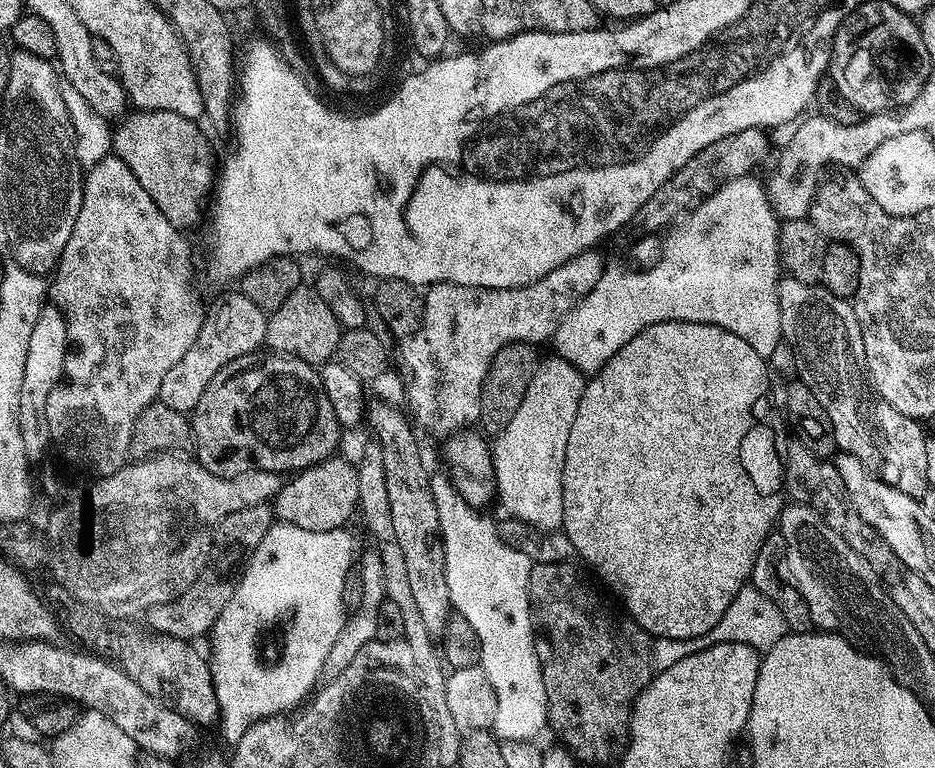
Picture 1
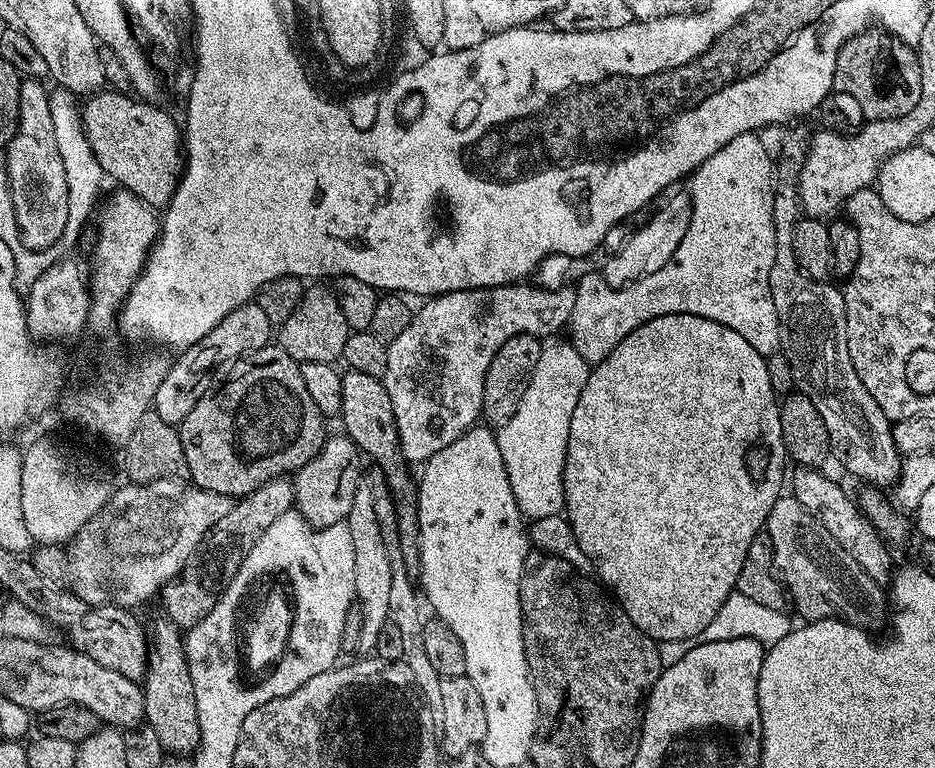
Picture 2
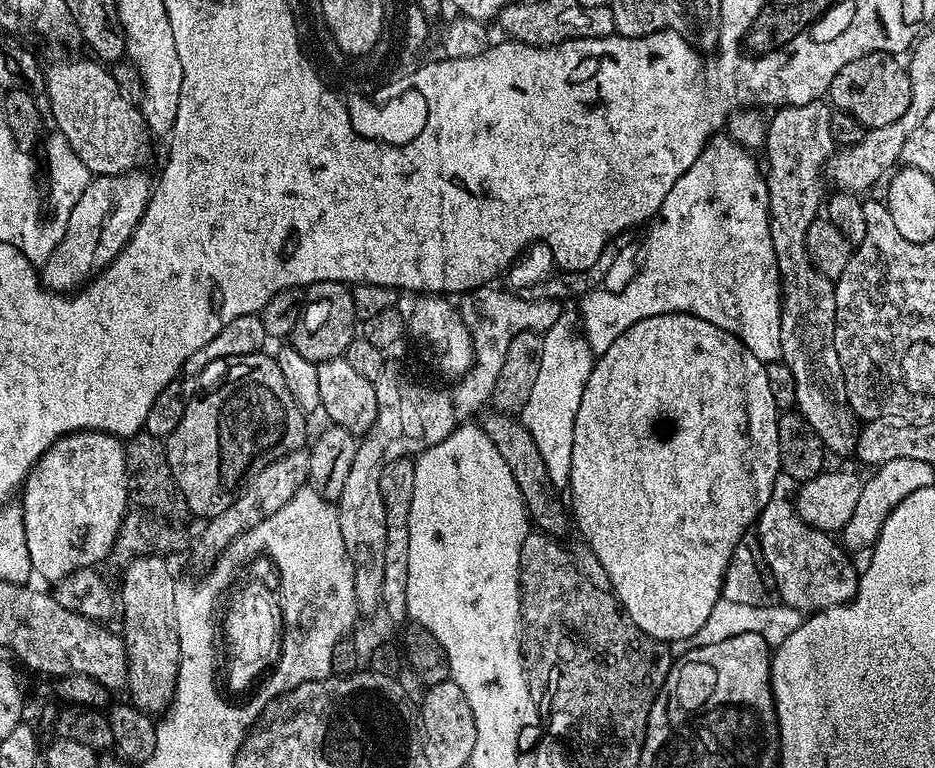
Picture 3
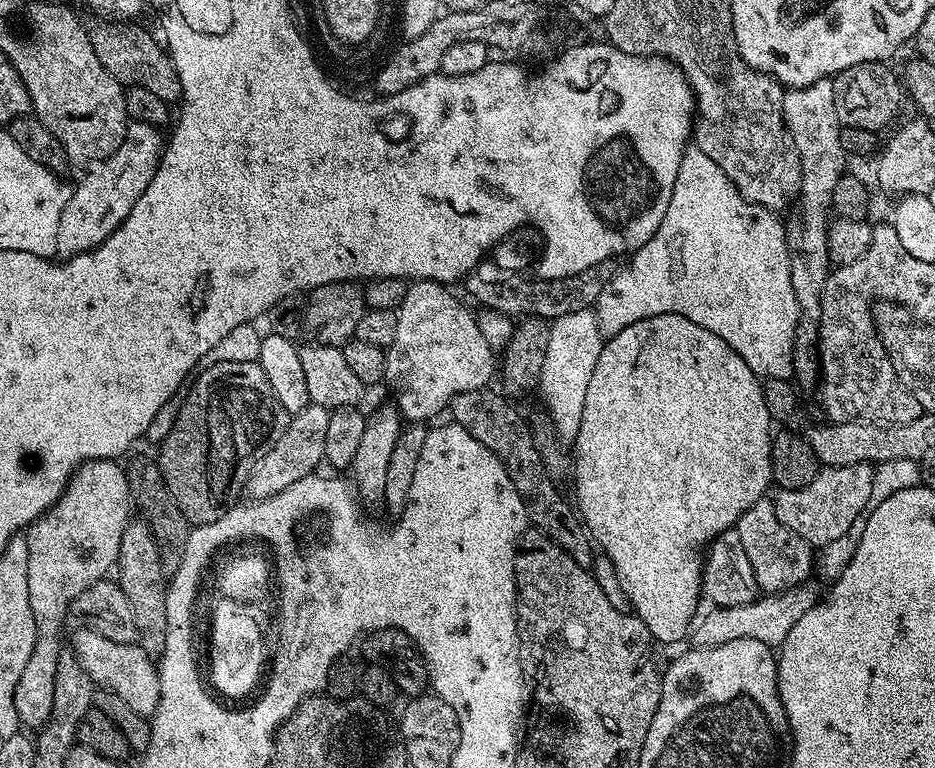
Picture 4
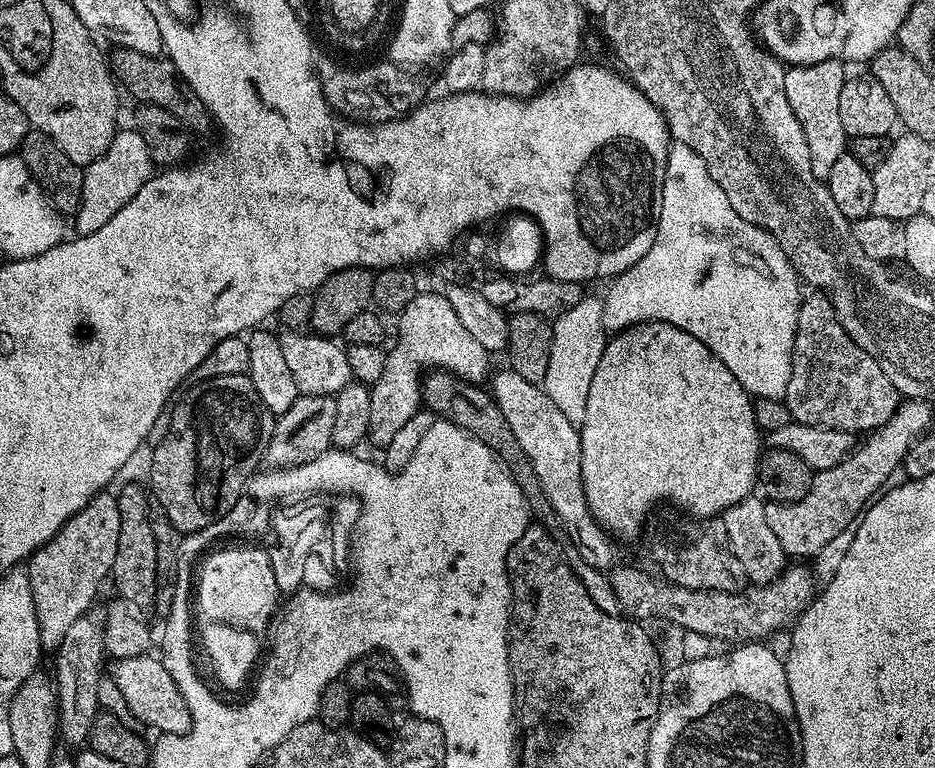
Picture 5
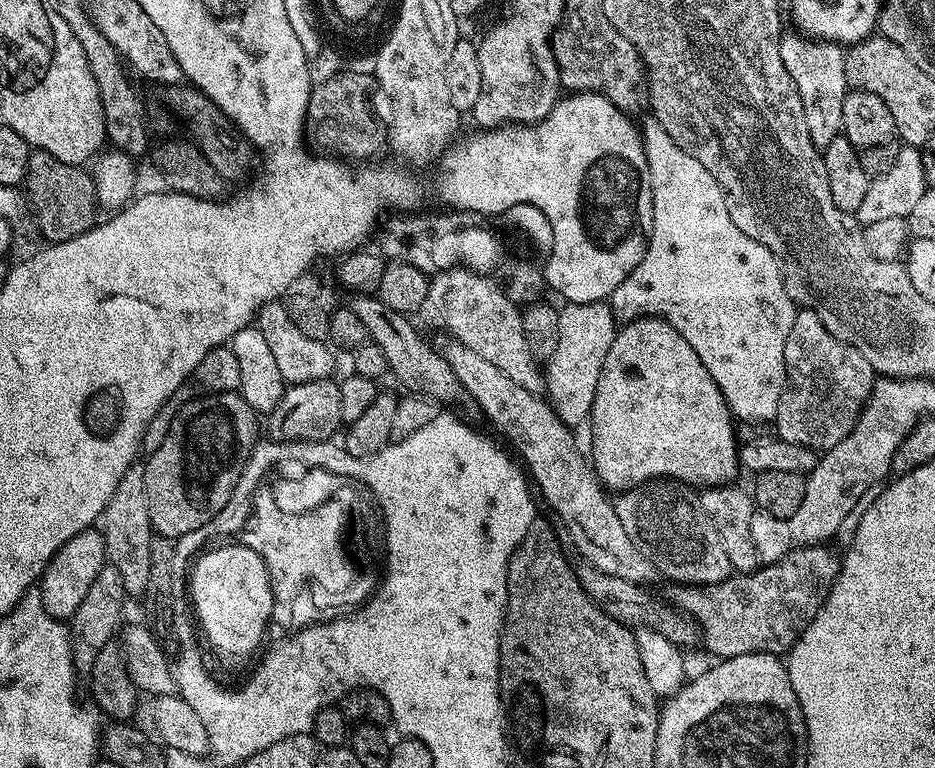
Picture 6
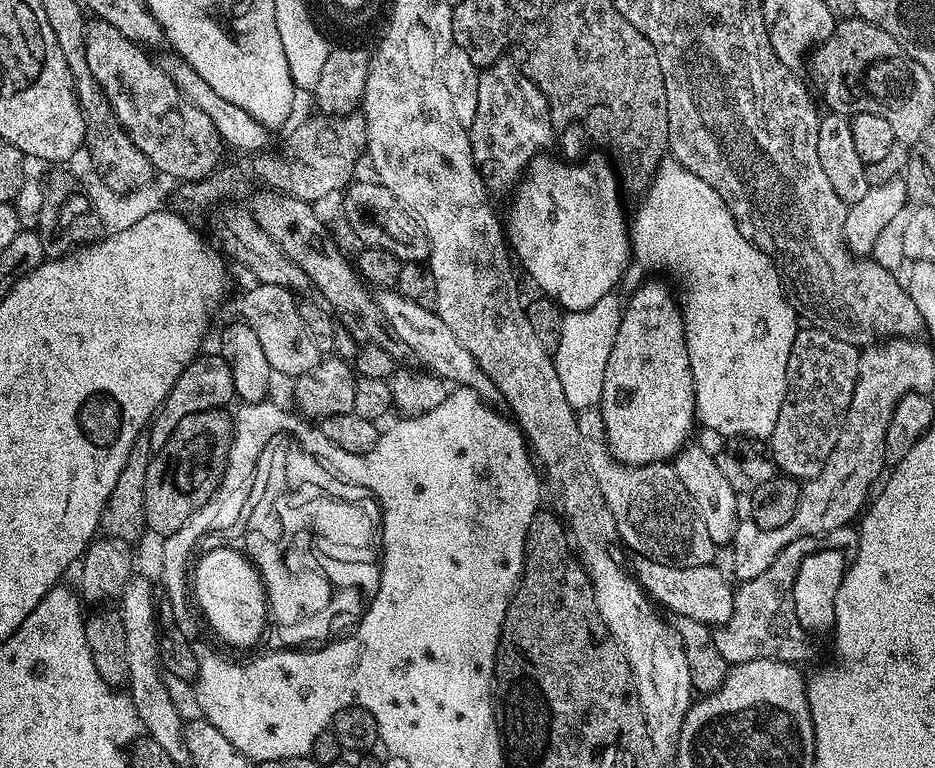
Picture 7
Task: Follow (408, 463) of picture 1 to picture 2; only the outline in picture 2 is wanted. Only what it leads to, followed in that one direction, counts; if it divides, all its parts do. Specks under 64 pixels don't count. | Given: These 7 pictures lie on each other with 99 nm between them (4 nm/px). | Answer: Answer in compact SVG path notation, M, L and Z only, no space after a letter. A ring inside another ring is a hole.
M345 371L340 377L342 382L342 406L338 417L344 423L343 435L348 436L365 457L376 460L375 467L383 472L384 480L392 491L396 502L396 521L402 554L406 562L406 570L410 574L420 571L420 527L416 521L416 490L418 487L414 476L408 473L409 465L400 452L398 430L394 422L394 410L390 406L390 394L386 394L386 386L379 376Z

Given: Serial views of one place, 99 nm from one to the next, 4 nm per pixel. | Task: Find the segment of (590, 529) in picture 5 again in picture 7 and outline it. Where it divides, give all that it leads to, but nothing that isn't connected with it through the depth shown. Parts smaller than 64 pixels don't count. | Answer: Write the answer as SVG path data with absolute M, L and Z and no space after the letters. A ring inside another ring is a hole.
M395 290L377 291L375 298L378 306L382 306L382 314L386 318L388 327L396 335L396 339L407 346L409 353L415 356L416 352L417 358L425 364L423 367L431 375L442 377L452 386L472 388L486 401L496 402L501 399L494 382L480 369L478 362L474 362L474 354L470 354L470 350L466 350L466 346L462 346L462 342L454 338L454 330L450 330L450 326L442 322L436 311L426 306L418 306L418 302L410 302ZM636 556L633 561L630 568L637 582L661 609L669 608L676 616L694 618L694 622L702 622L709 626L725 624L730 618L734 610L734 584L726 572L724 577L723 570L716 568L715 563L693 568L679 568L659 564L648 560L645 556Z

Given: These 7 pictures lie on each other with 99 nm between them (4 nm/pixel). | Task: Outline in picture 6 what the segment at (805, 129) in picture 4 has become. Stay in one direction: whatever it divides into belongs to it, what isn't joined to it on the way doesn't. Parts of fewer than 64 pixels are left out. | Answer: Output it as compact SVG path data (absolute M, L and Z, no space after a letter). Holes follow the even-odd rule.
M785 31L780 38L780 53L786 70L790 70L790 78L794 78L794 86L798 90L798 98L802 98L802 110L806 118L806 128L810 130L810 138L814 138L816 147L823 150L826 145L842 132L842 102L850 90L848 79L844 73L845 49L832 40L814 40L799 31Z

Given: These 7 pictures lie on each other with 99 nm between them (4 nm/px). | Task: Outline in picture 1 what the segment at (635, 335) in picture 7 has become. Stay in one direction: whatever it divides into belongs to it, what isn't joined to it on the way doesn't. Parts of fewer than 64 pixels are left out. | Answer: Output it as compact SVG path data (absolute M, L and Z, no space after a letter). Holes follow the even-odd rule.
M667 320L666 322L658 322L654 326L642 330L634 338L630 338L630 342L622 345L618 350L618 354L614 354L614 358L610 358L597 372L591 373L590 379L585 383L584 393L578 402L578 414L574 414L574 426L570 426L570 438L566 442L566 458L562 470L562 514L564 515L562 531L570 538L576 556L579 559L584 559L612 587L612 592L618 599L624 600L623 611L631 616L633 622L643 632L647 632L649 637L656 640L665 640L666 638L689 640L714 630L714 626L718 626L722 614L726 614L730 602L734 602L734 598L739 594L741 588L749 583L754 558L758 558L758 550L762 546L762 542L774 530L774 525L777 523L782 507L780 496L782 497L784 492L784 461L782 459L781 441L776 441L780 436L782 420L778 412L778 417L776 417L776 412L772 409L772 400L768 397L768 376L770 377L770 369L765 357L760 356L758 350L754 350L754 346L750 346L750 342L746 342L746 338L738 338L738 334L730 334L730 330L726 330L717 324Z

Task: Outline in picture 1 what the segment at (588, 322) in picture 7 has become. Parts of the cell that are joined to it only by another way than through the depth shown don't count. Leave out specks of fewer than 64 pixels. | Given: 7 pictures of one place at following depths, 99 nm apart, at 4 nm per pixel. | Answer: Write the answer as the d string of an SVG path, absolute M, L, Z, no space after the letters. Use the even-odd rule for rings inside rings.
M549 354L545 360L543 357L536 365L534 378L530 378L530 386L526 386L526 394L522 398L518 410L514 410L514 418L510 418L510 422L506 422L506 426L502 431L495 433L494 439L490 444L492 450L492 465L494 466L494 474L496 475L495 499L500 499L501 506L508 511L505 513L507 513L511 519L521 520L524 524L529 524L531 528L538 528L542 532L559 529L564 522L564 515L562 514L562 470L564 469L564 459L566 458L566 442L570 438L570 426L574 426L574 414L578 414L578 402L584 393L585 383L585 373L580 372L574 366L570 366L570 362L566 362L555 354Z

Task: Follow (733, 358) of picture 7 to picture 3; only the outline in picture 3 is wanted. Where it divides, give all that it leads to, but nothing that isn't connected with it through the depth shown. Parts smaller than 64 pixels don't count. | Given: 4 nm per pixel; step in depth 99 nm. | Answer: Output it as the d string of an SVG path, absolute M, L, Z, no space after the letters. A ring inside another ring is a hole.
M713 138L698 154L694 166L674 182L670 194L666 194L666 202L662 202L658 215L651 221L648 232L648 245L644 248L644 265L640 268L640 273L625 286L621 292L607 292L607 287L601 286L595 292L588 292L585 296L579 297L578 315L582 325L582 331L585 338L588 339L588 345L592 348L593 353L599 354L610 350L611 344L617 338L622 338L634 322L642 322L642 318L650 318L654 314L670 314L671 312L689 312L730 334L737 336L752 353L760 360L779 361L781 359L780 351L782 350L782 310L780 309L780 271L778 262L774 254L774 242L770 238L770 226L768 225L768 182L765 173L756 165L756 160L749 149L743 148L731 138Z

